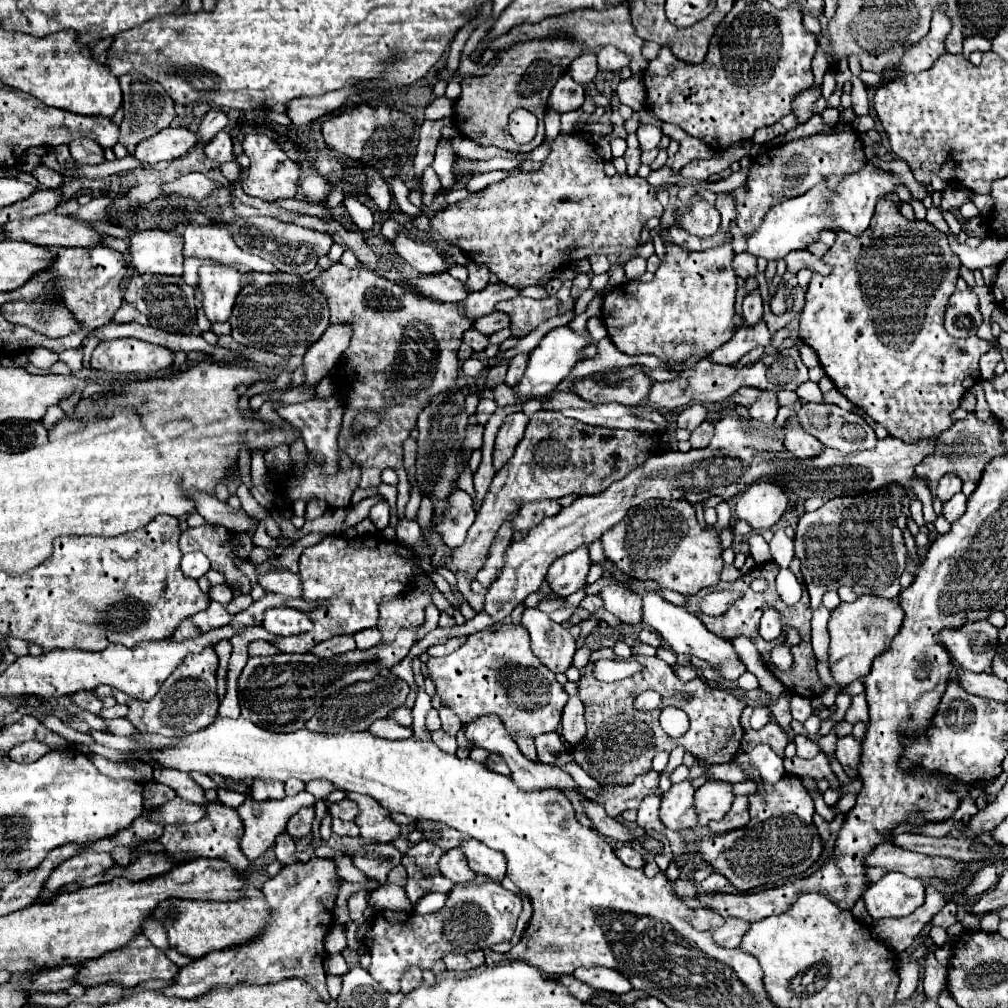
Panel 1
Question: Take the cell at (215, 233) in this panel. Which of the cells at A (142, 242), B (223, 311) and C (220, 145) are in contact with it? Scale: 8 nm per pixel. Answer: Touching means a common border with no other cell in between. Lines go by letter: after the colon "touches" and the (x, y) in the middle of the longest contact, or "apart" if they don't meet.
A: touches (182, 245)
B: touches (219, 263)
C: apart

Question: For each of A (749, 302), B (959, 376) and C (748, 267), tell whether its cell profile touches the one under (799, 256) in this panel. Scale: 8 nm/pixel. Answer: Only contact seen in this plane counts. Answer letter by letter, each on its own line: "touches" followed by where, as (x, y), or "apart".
A: apart
B: touches (827, 265)
C: apart

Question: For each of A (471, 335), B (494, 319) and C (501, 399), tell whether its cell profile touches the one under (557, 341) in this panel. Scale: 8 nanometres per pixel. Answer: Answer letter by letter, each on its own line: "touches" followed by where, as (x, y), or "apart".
A: apart
B: apart
C: touches (513, 393)

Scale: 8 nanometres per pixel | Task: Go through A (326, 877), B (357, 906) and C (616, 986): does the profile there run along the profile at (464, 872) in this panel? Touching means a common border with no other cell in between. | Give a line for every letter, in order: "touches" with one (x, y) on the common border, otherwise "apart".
A: apart
B: apart
C: apart

